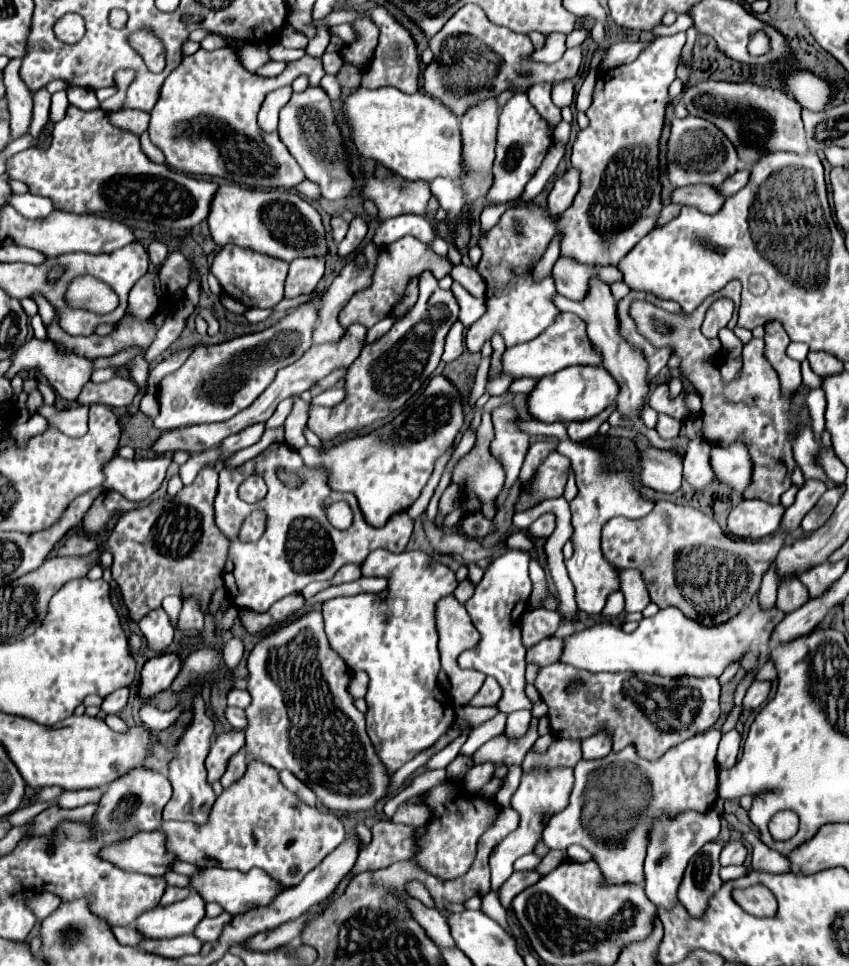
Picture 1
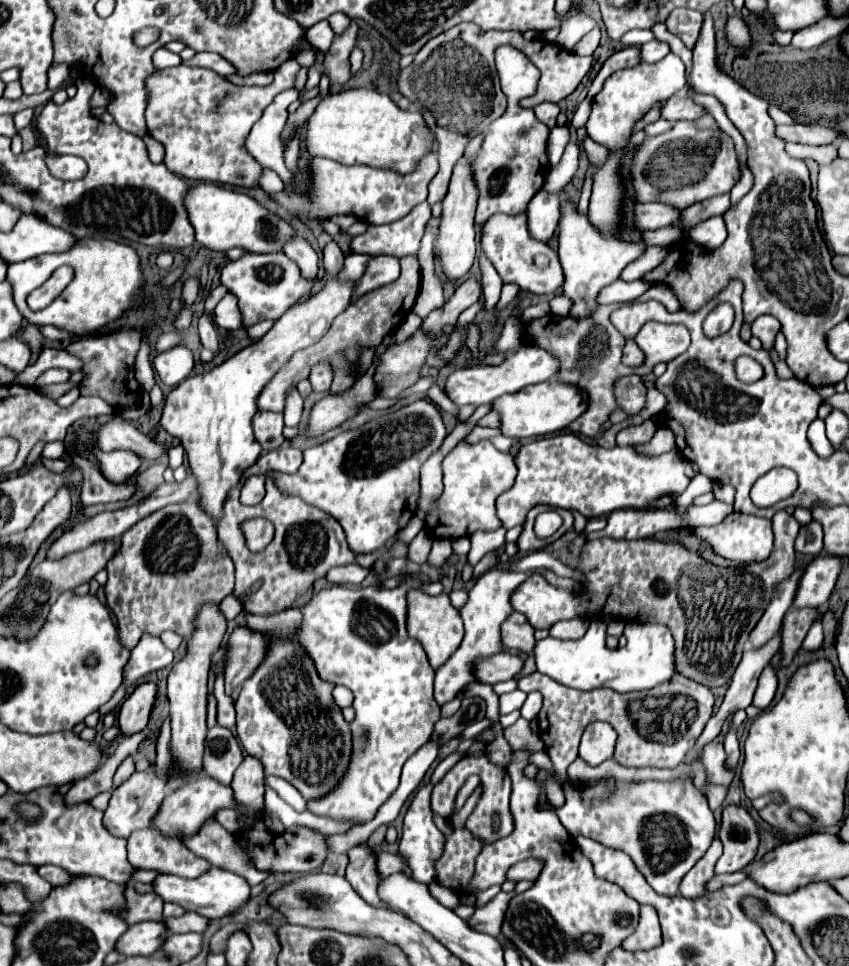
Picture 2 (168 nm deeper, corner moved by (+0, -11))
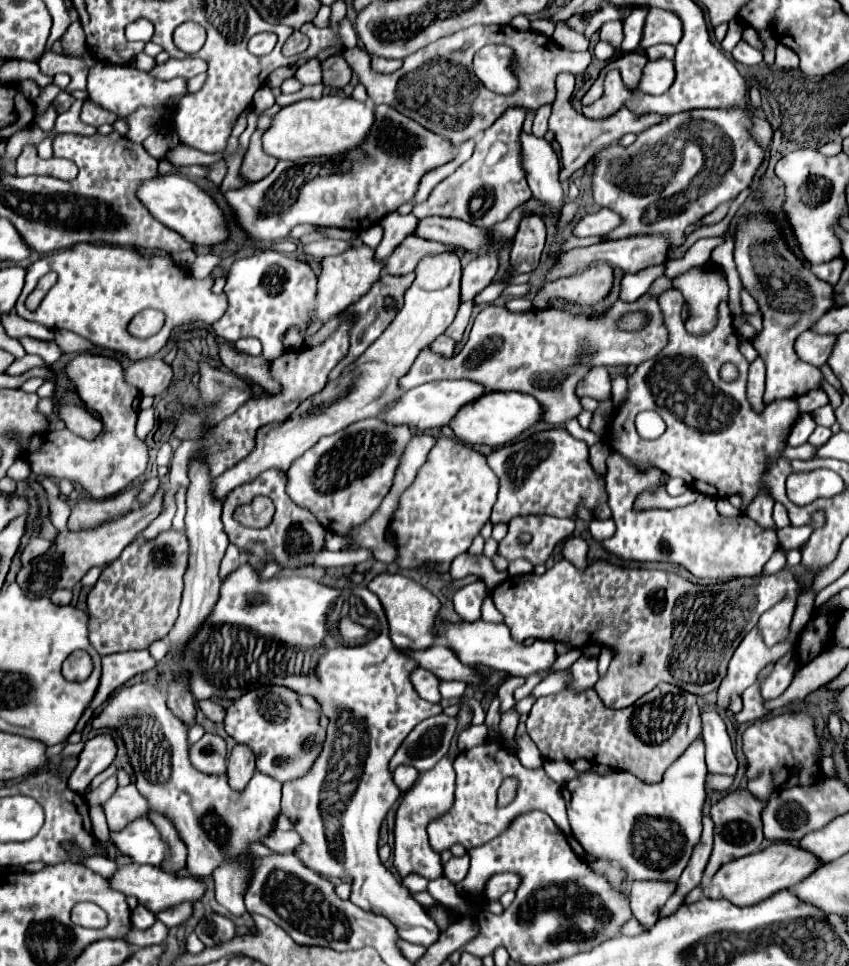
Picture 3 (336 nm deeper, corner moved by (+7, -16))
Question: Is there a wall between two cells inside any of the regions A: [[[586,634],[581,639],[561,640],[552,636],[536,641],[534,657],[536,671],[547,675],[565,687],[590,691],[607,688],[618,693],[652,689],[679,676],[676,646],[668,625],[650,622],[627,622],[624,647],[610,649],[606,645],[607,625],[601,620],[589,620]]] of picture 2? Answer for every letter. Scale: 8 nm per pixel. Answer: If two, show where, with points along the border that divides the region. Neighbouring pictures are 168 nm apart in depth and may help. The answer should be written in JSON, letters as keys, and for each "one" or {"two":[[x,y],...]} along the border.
{"A":"one"}

